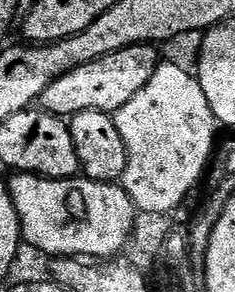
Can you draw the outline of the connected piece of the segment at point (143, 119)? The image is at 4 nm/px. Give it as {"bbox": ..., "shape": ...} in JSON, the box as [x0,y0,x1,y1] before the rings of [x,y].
{"bbox":[114,60,218,214],"shape":[[[165,60],[154,75],[150,75],[150,83],[146,83],[146,87],[142,87],[142,91],[138,91],[138,95],[134,95],[134,99],[130,99],[130,103],[126,103],[126,107],[119,109],[114,116],[118,135],[122,135],[122,143],[126,143],[128,152],[122,188],[128,192],[128,198],[139,212],[171,214],[171,209],[178,208],[199,181],[201,184],[218,145],[218,122],[206,99],[206,91],[202,91],[199,76]]]}

